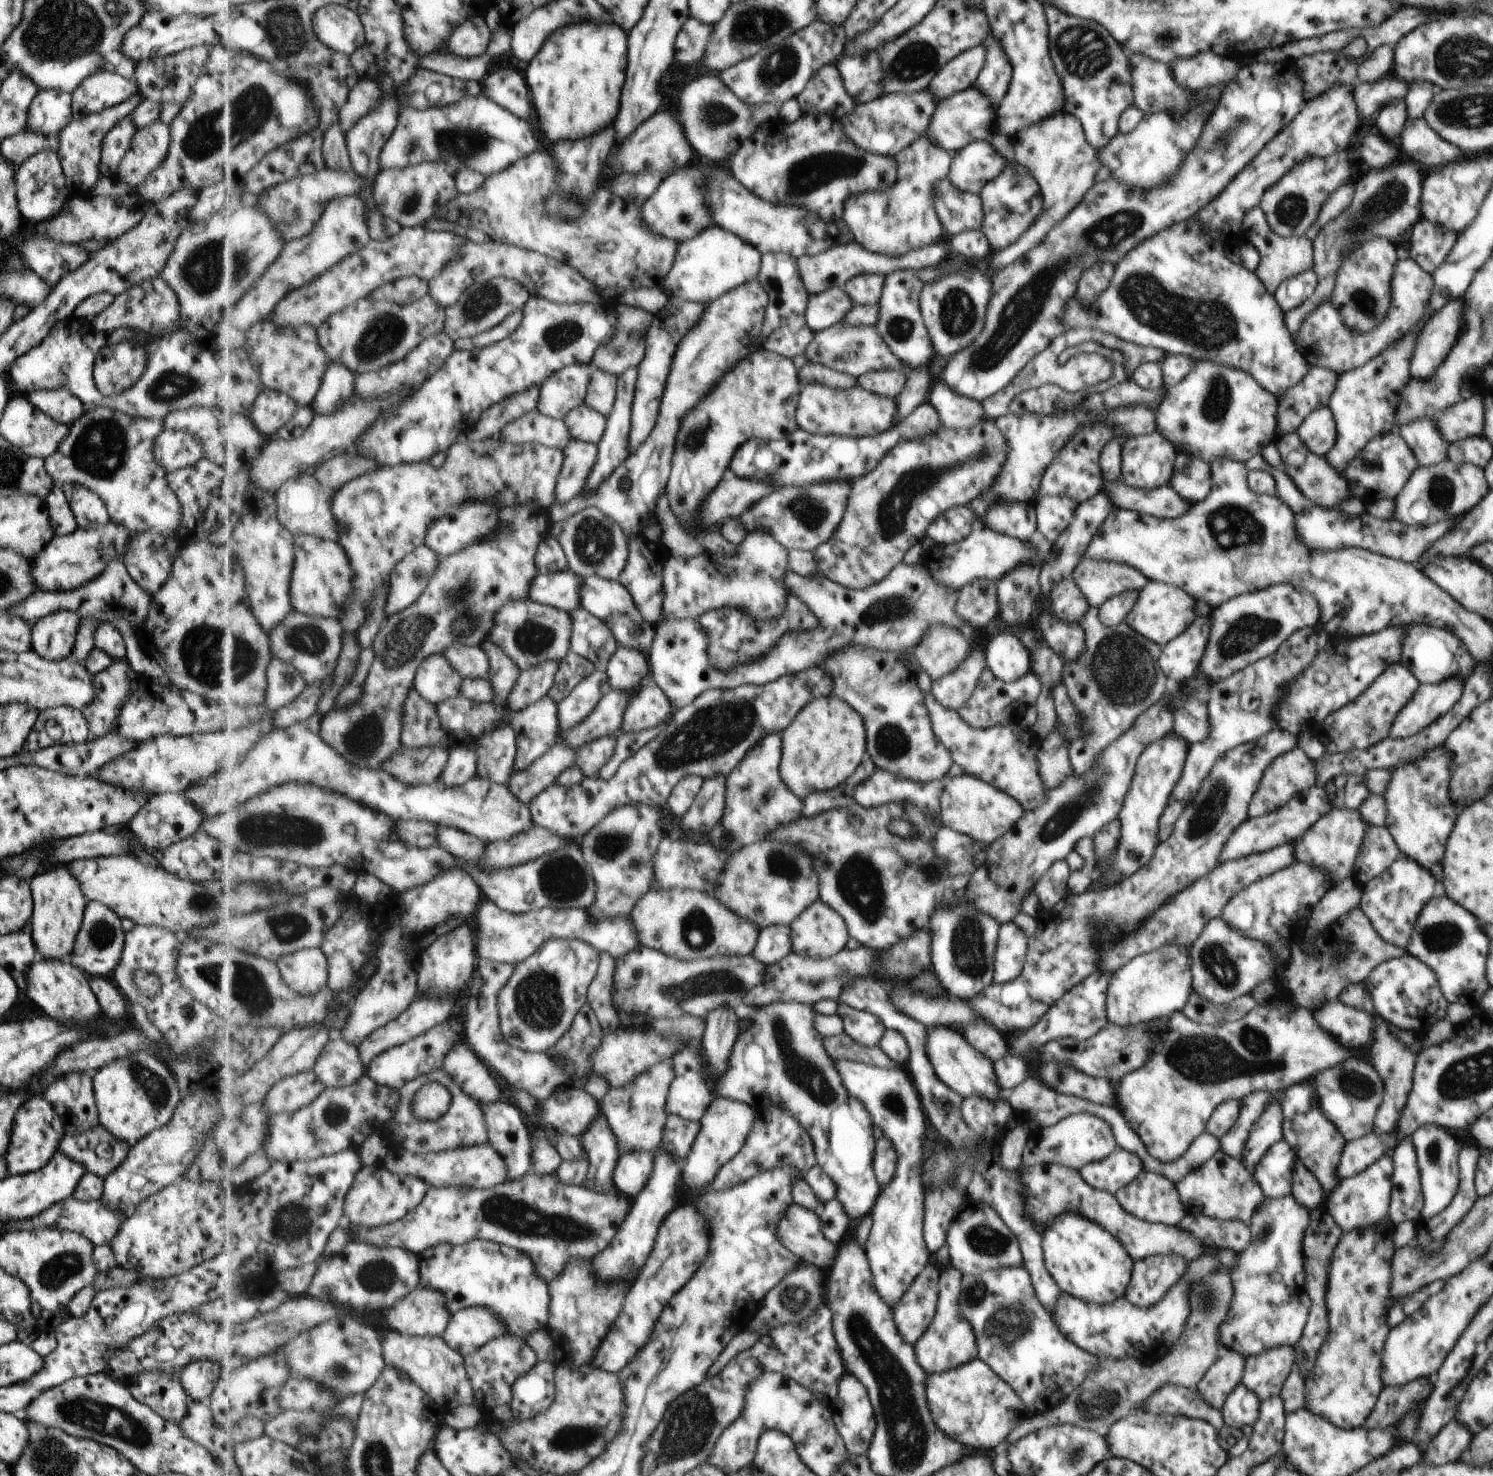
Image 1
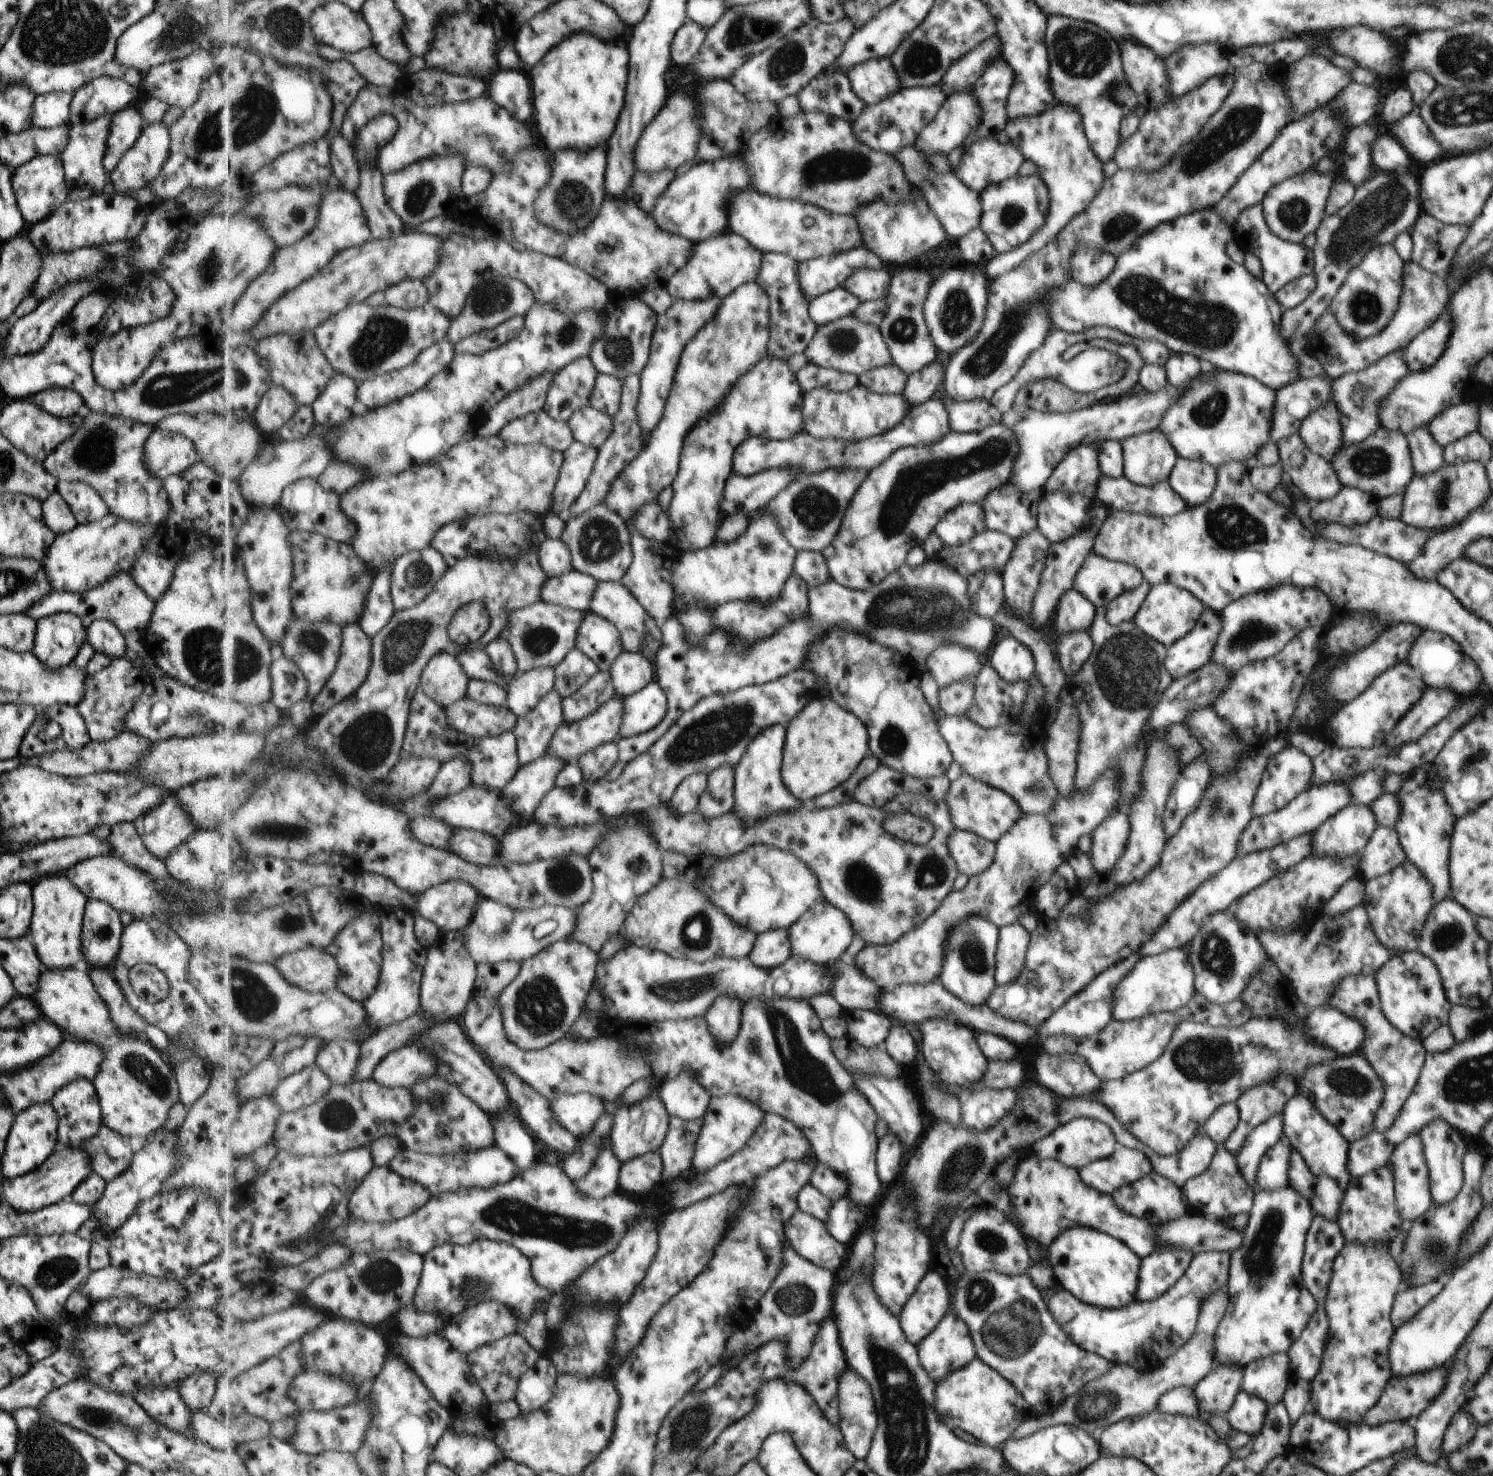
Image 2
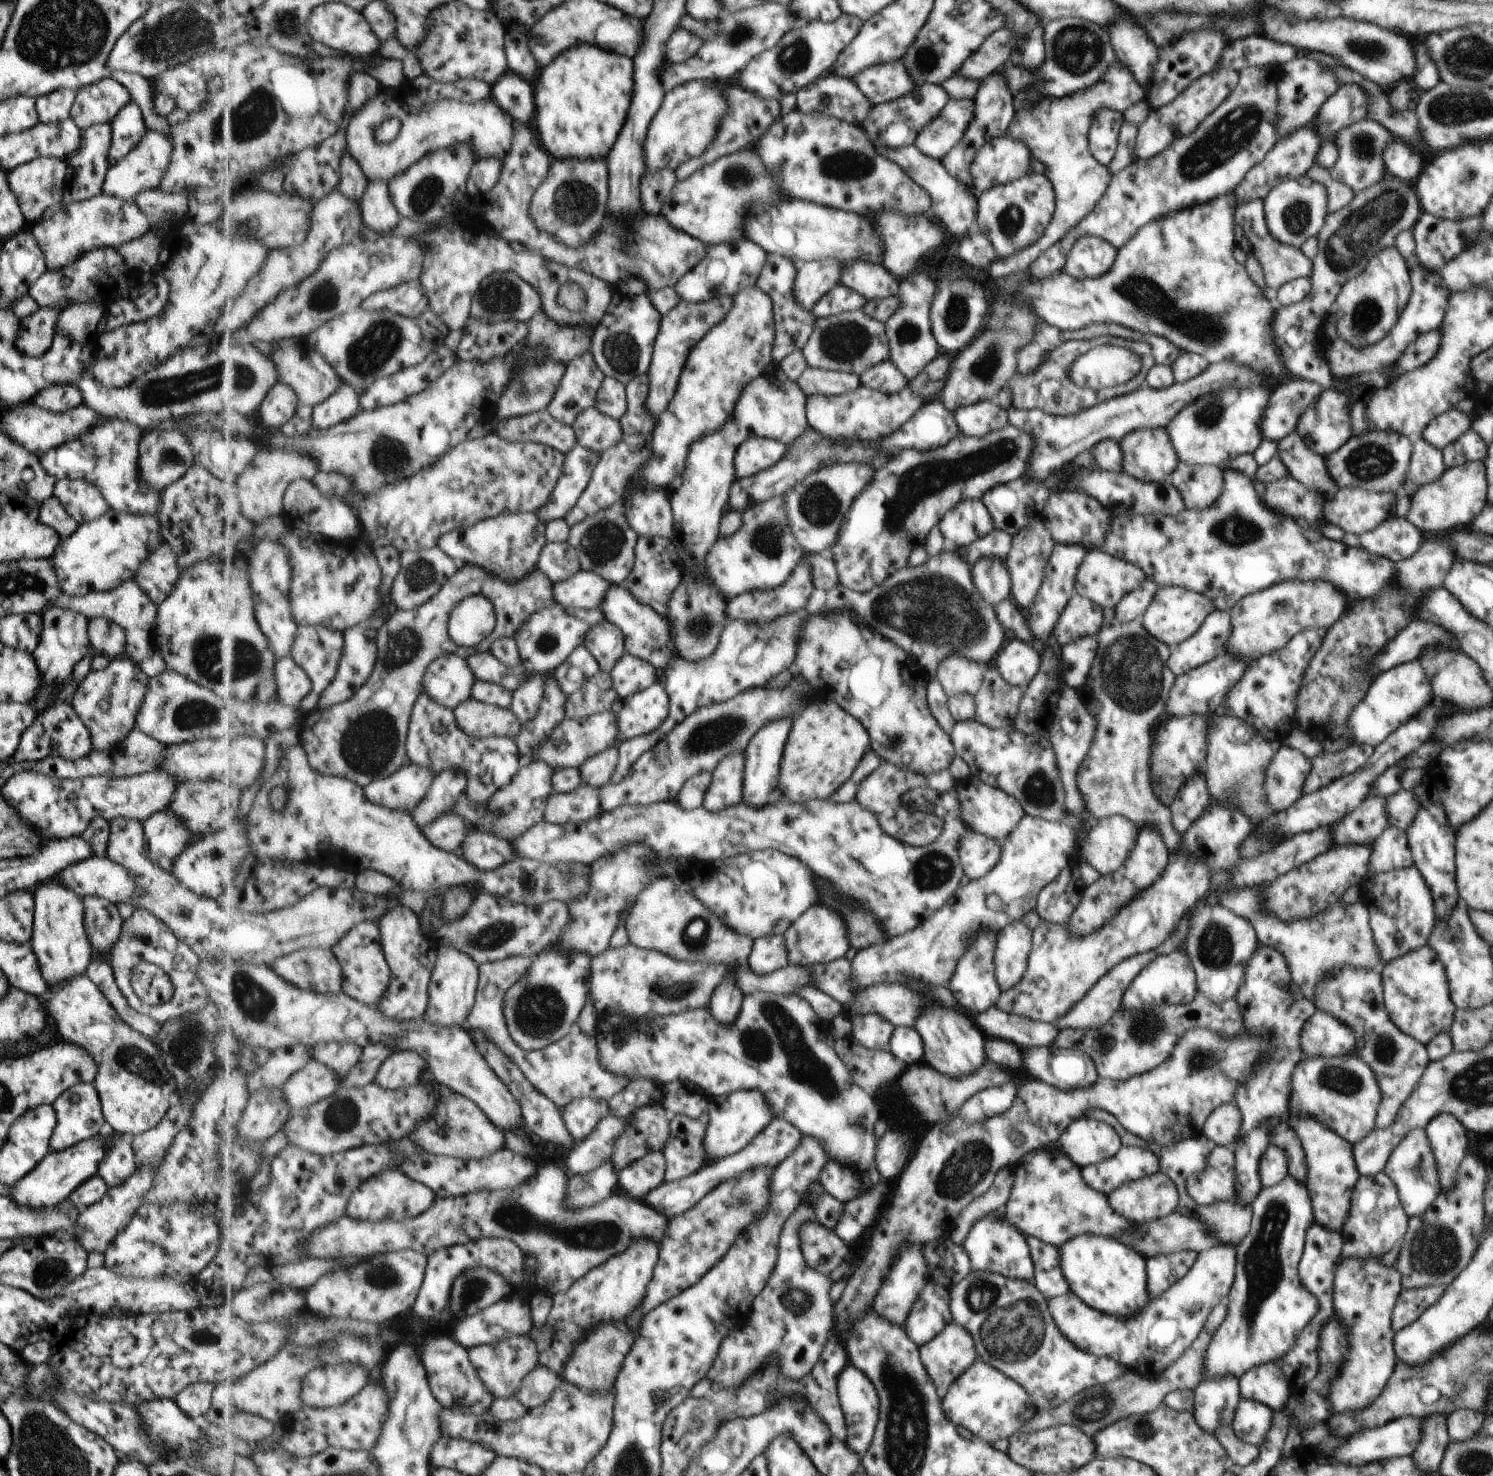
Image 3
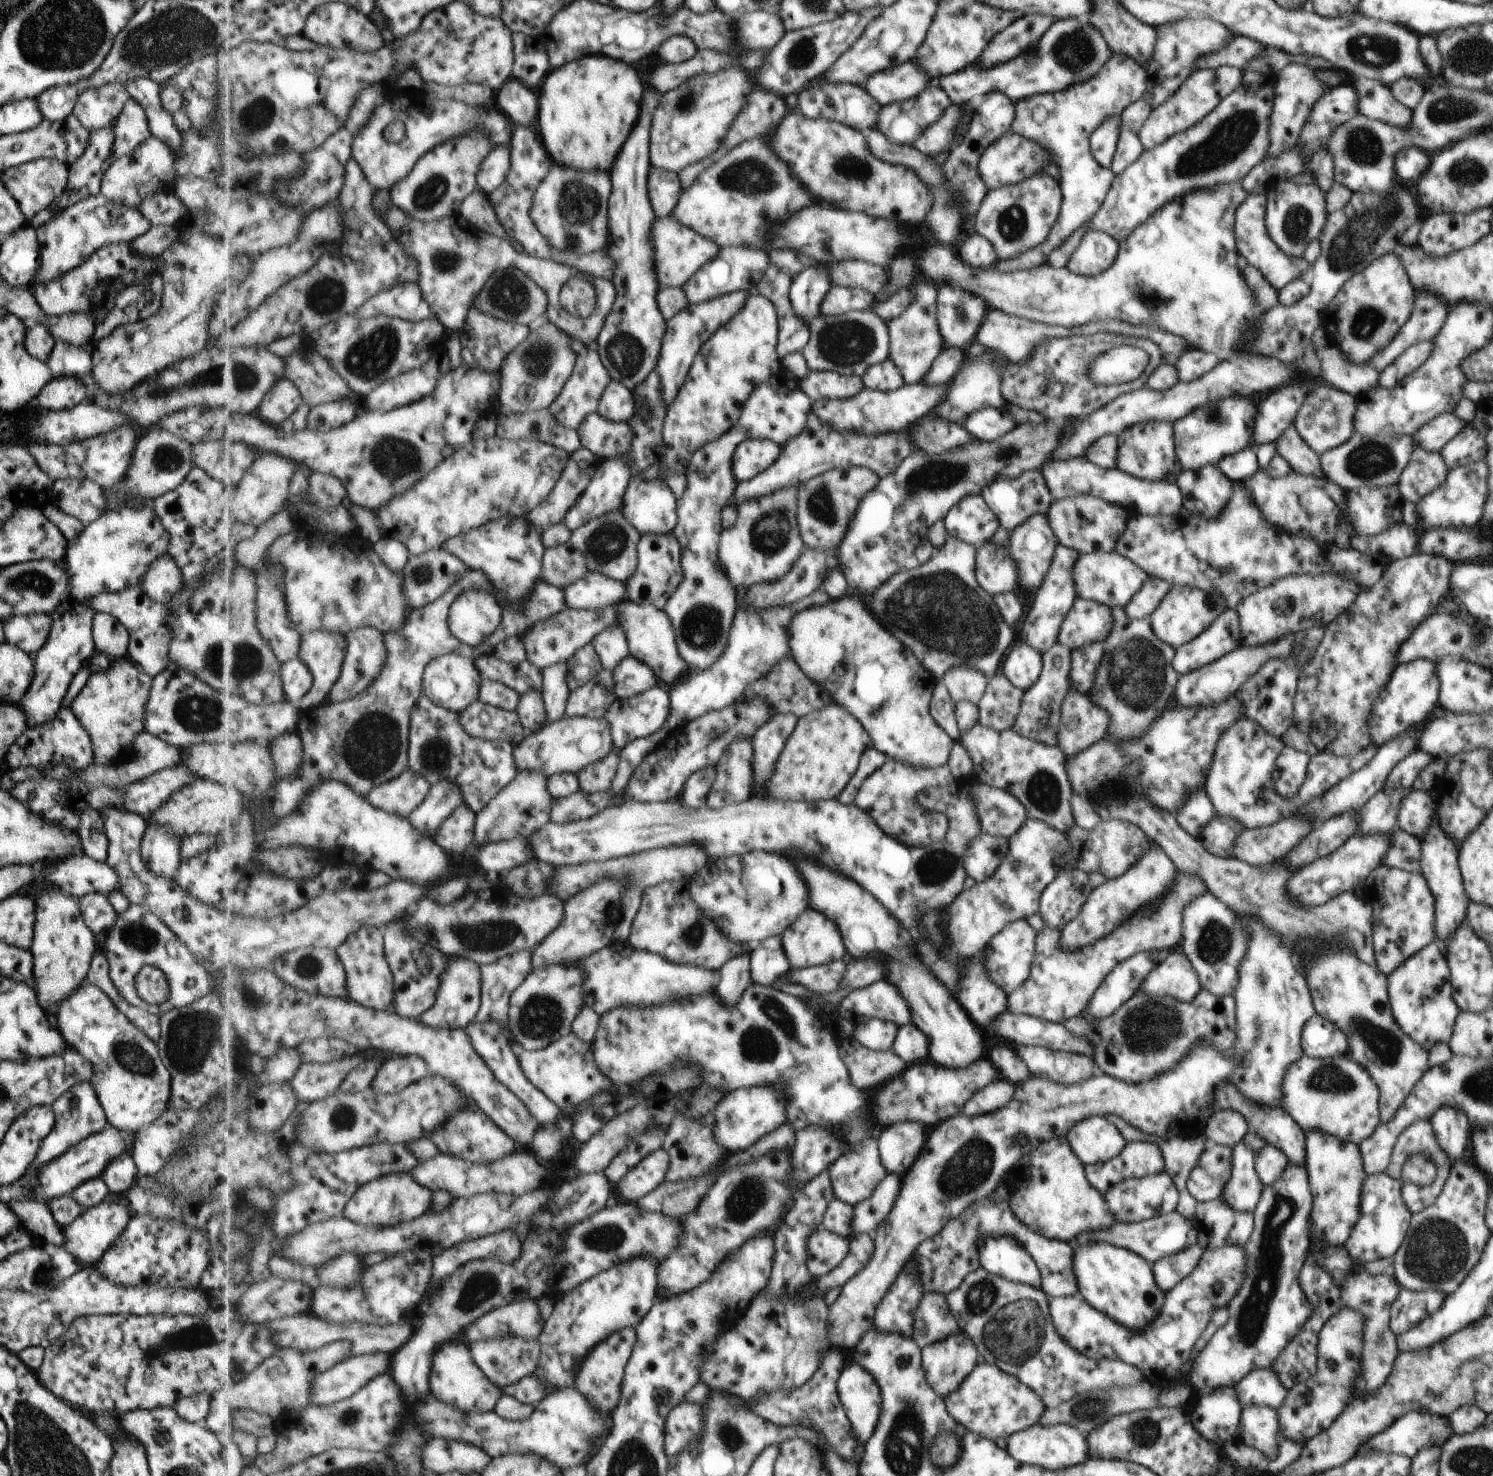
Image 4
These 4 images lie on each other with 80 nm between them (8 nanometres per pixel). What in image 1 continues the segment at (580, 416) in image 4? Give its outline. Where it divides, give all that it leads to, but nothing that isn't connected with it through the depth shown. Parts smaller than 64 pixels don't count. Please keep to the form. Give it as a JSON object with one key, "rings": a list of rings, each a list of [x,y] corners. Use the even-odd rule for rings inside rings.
{"rings":[[[575,363],[566,366],[565,369],[561,369],[558,373],[553,373],[542,386],[542,398],[538,404],[538,410],[550,417],[565,420],[573,409],[585,404],[594,367],[593,364]]]}

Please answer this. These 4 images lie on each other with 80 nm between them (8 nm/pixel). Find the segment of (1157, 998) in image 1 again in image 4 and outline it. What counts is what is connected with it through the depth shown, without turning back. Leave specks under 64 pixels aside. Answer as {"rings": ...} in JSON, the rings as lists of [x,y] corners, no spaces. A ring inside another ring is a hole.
{"rings":[[[1177,952],[1169,953],[1139,985],[1137,993],[1147,996],[1169,995],[1179,1002],[1193,1001],[1202,986],[1198,973],[1193,972],[1190,959]]]}

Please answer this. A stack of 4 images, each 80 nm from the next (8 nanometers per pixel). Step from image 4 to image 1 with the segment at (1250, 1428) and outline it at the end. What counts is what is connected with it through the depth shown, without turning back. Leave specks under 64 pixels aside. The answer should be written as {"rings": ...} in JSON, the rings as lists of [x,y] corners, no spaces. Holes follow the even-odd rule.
{"rings":[[[1239,1383],[1220,1408],[1223,1422],[1231,1428],[1246,1432],[1258,1420],[1260,1402],[1254,1391],[1247,1390]]]}

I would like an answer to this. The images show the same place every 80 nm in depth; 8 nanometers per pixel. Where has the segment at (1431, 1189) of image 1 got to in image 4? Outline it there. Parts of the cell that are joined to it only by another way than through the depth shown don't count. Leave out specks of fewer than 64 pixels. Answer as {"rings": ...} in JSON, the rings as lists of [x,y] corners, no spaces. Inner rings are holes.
{"rings":[[[1443,1105],[1429,1118],[1438,1145],[1451,1162],[1461,1160],[1469,1142],[1469,1119],[1455,1107]]]}

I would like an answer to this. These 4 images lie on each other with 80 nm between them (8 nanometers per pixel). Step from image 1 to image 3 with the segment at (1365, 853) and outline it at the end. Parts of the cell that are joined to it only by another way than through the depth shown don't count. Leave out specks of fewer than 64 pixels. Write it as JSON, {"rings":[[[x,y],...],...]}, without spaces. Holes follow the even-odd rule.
{"rings":[[[1388,826],[1376,839],[1372,840],[1371,844],[1369,874],[1413,866],[1405,831]]]}

